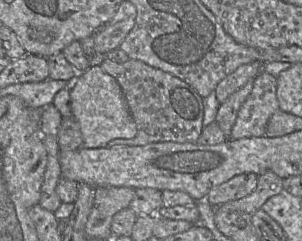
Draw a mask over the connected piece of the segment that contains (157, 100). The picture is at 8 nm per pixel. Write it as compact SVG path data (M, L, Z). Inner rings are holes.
M105 58L100 67L117 80L137 126L134 138L111 140L107 148L143 146L157 142L197 142L203 129L204 99L193 87L168 72L135 59L117 63Z

